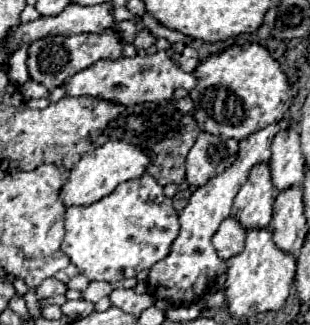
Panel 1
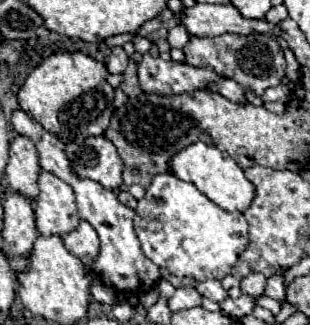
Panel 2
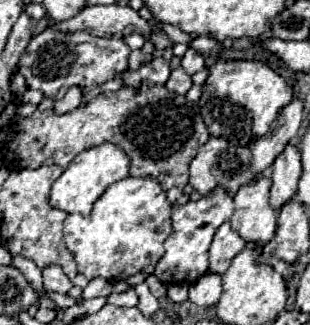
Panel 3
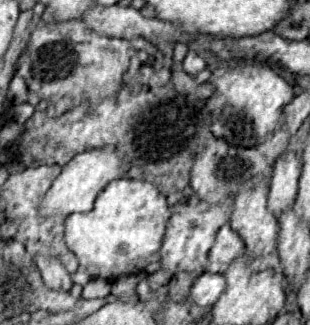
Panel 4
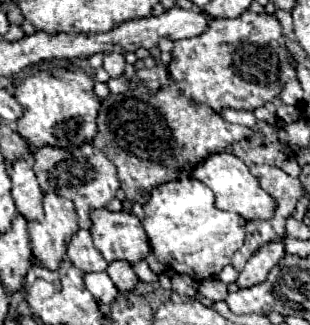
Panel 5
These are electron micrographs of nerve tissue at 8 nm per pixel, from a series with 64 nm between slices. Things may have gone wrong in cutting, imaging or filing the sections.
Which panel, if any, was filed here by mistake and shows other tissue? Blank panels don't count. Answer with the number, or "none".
none

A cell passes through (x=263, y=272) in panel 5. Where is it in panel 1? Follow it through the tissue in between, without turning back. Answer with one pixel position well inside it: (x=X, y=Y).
(x=47, y=289)

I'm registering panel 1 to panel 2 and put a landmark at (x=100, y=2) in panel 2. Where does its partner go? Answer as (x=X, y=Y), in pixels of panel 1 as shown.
(x=209, y=2)

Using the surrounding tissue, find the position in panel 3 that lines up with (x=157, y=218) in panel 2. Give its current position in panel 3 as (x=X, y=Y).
(x=152, y=218)

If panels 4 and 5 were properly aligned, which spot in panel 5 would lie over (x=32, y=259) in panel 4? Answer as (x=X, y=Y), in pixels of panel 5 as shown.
(x=277, y=259)

